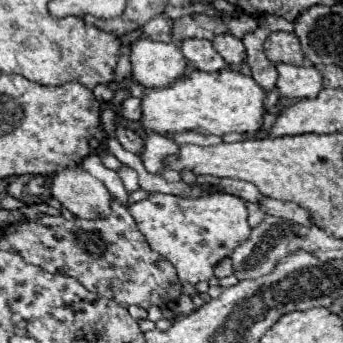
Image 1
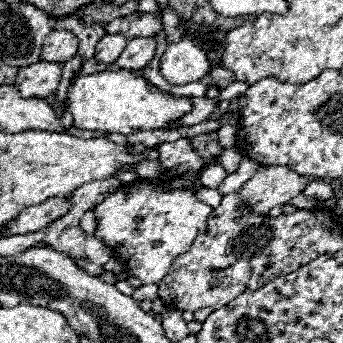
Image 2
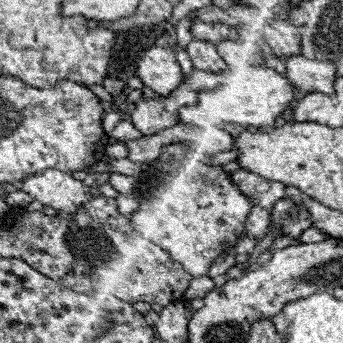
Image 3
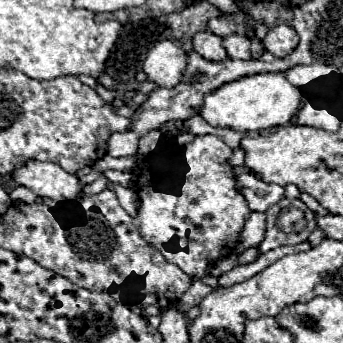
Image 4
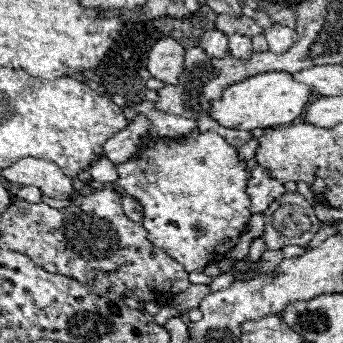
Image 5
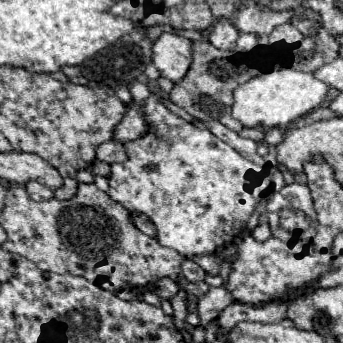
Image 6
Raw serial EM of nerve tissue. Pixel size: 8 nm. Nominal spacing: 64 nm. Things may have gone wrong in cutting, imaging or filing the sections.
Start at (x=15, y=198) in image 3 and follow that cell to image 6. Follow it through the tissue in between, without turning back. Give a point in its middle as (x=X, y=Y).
(x=39, y=192)

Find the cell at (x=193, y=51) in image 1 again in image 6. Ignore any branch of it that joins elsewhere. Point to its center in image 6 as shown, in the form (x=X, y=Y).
(x=223, y=36)

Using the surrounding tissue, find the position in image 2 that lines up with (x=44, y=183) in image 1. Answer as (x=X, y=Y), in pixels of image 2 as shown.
(x=298, y=183)

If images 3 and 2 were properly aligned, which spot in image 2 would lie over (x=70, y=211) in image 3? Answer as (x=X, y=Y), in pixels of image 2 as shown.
(x=269, y=206)

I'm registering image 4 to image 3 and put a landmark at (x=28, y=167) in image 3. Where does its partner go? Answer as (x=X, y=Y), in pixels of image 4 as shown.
(x=31, y=162)

